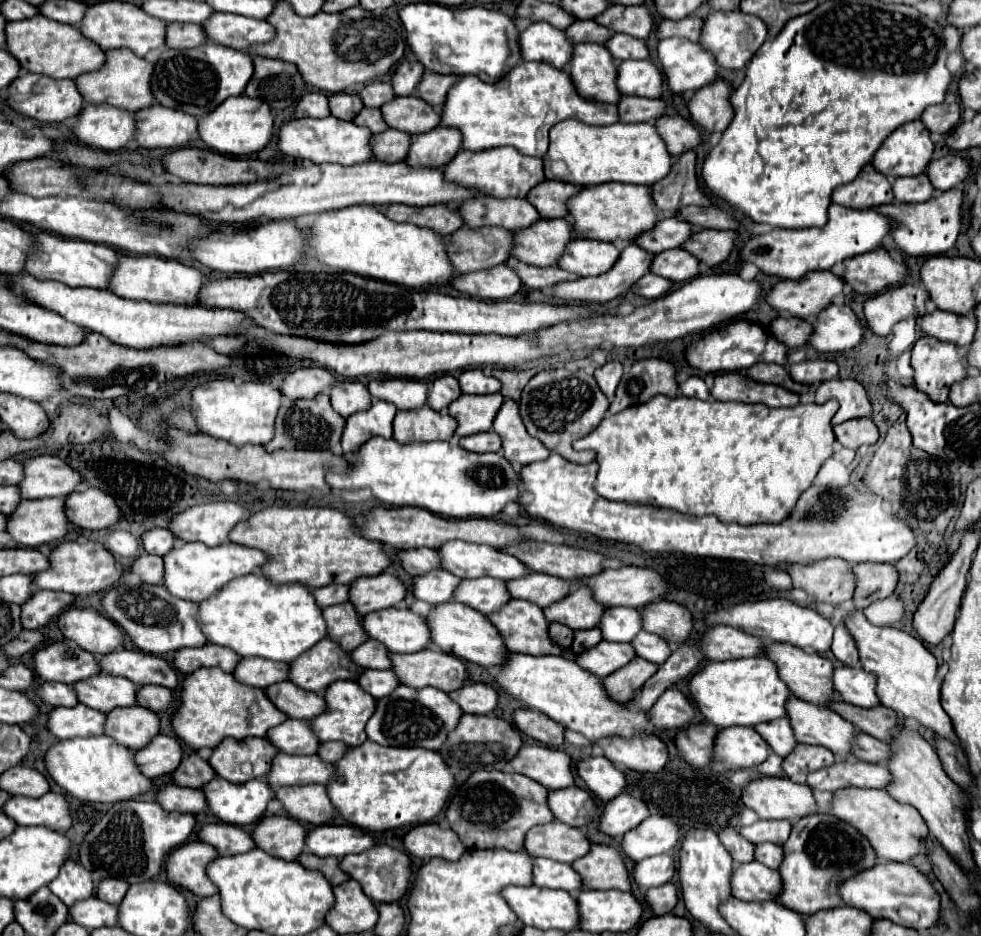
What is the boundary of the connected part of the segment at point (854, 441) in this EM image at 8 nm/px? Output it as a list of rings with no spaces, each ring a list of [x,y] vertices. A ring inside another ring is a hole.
[[[870,417],[850,419],[846,423],[834,425],[834,435],[840,445],[848,449],[858,449],[860,445],[874,445],[878,441],[878,427]]]

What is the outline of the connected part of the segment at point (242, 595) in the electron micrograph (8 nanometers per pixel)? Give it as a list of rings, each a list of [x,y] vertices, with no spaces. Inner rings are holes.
[[[254,573],[228,581],[218,593],[198,603],[198,625],[214,645],[232,649],[240,657],[262,657],[290,663],[326,637],[322,609],[304,585],[272,585]]]

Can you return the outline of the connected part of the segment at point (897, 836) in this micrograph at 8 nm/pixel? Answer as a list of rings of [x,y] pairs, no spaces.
[[[838,789],[832,793],[830,813],[854,825],[854,829],[870,841],[878,861],[908,861],[910,857],[926,851],[920,839],[928,837],[928,827],[920,813],[910,805],[890,799],[886,789]]]

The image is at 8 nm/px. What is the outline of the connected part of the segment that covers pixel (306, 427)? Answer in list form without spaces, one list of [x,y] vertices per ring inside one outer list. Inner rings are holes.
[[[320,393],[318,397],[310,401],[282,401],[282,409],[276,417],[276,435],[270,443],[266,443],[266,451],[276,449],[320,449],[320,451],[332,451],[342,453],[340,449],[340,437],[342,429],[346,425],[346,419],[338,415],[330,405],[330,395]]]

